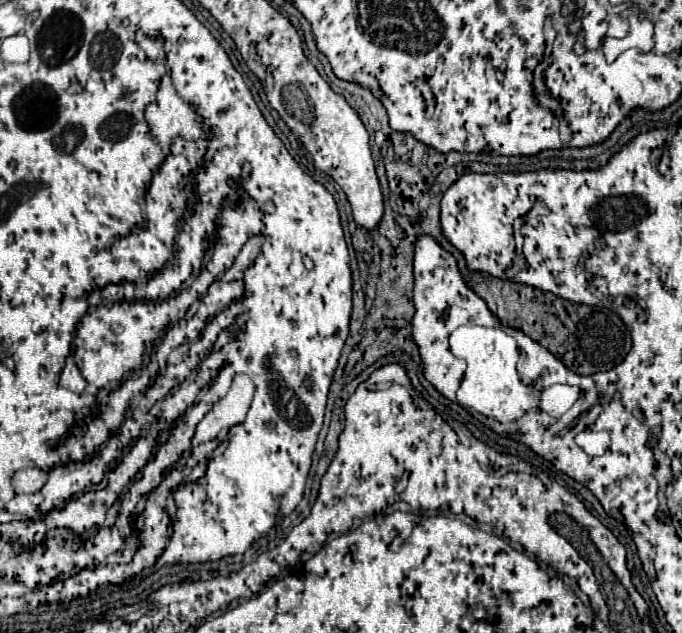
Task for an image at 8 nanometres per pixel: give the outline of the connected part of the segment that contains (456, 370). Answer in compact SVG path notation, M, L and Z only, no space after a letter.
M422 235L416 241L414 255L414 321L412 321L412 341L418 345L424 377L434 385L438 393L446 399L456 401L456 389L462 383L466 361L456 357L450 351L448 337L460 325L484 325L484 327L500 327L500 321L490 313L486 303L466 287L456 259L444 251L430 235Z

